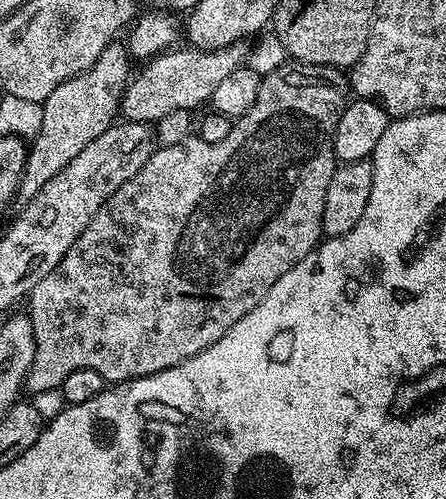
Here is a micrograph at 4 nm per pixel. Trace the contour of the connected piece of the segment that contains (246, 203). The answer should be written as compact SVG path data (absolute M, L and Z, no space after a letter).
M286 61L268 75L262 76L257 89L257 101L246 113L232 122L229 137L225 141L210 143L198 137L188 137L177 145L168 147L156 146L149 161L141 165L139 172L85 225L85 233L73 241L69 253L60 261L58 267L49 277L41 277L29 296L29 314L35 326L35 356L33 365L27 374L26 390L32 396L46 391L62 388L65 377L73 373L73 369L93 369L101 373L101 377L111 385L125 383L129 379L140 379L153 373L161 373L170 367L181 365L189 357L209 349L220 337L245 313L249 313L293 269L293 265L301 262L315 247L319 246L323 235L323 210L325 209L325 189L329 189L329 181L337 166L333 149L333 133L337 129L337 121L341 121L343 108L349 102L349 87L338 70L334 67L318 67L308 63Z

